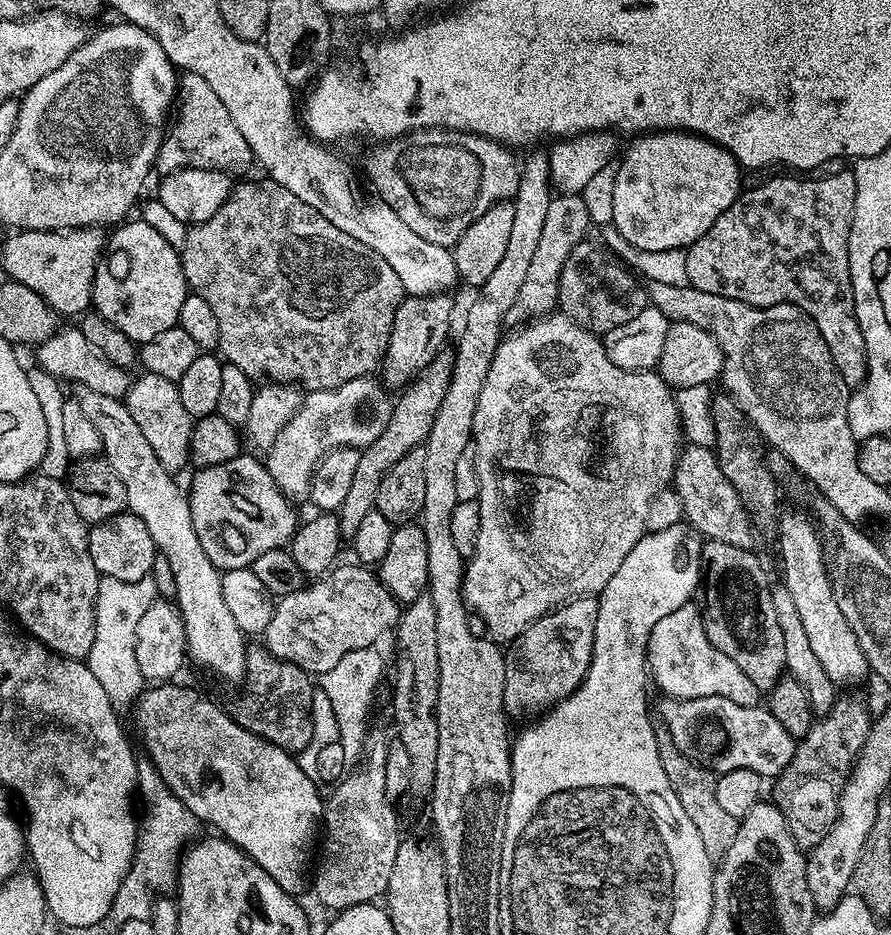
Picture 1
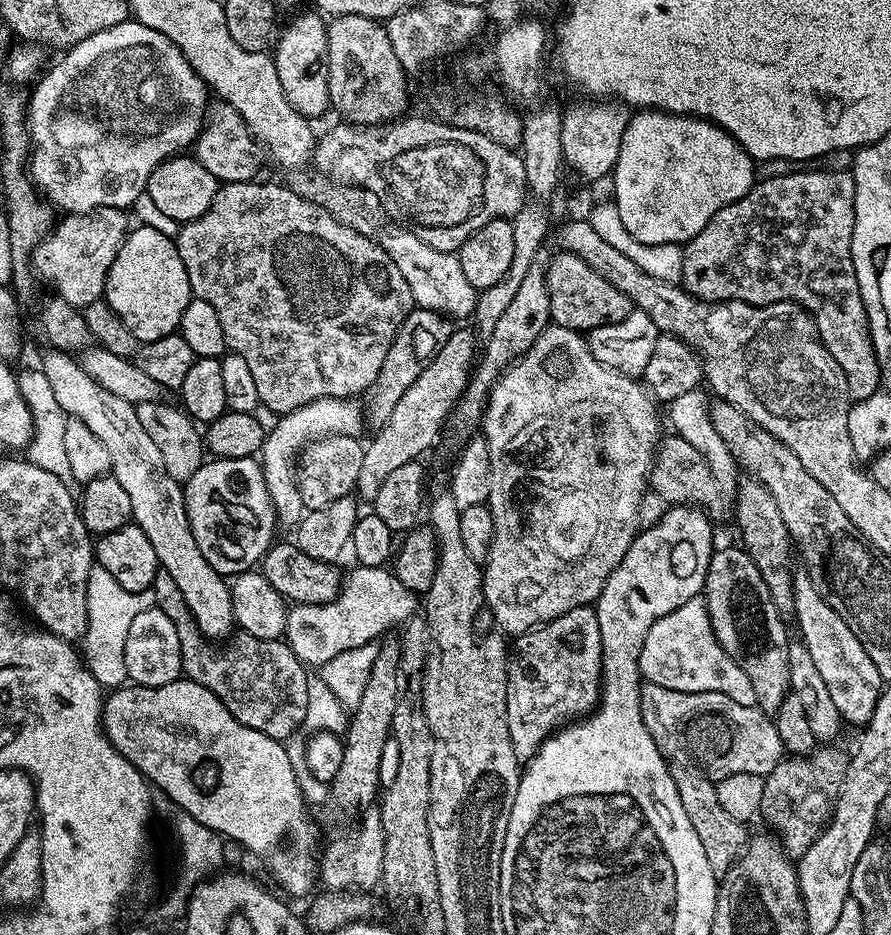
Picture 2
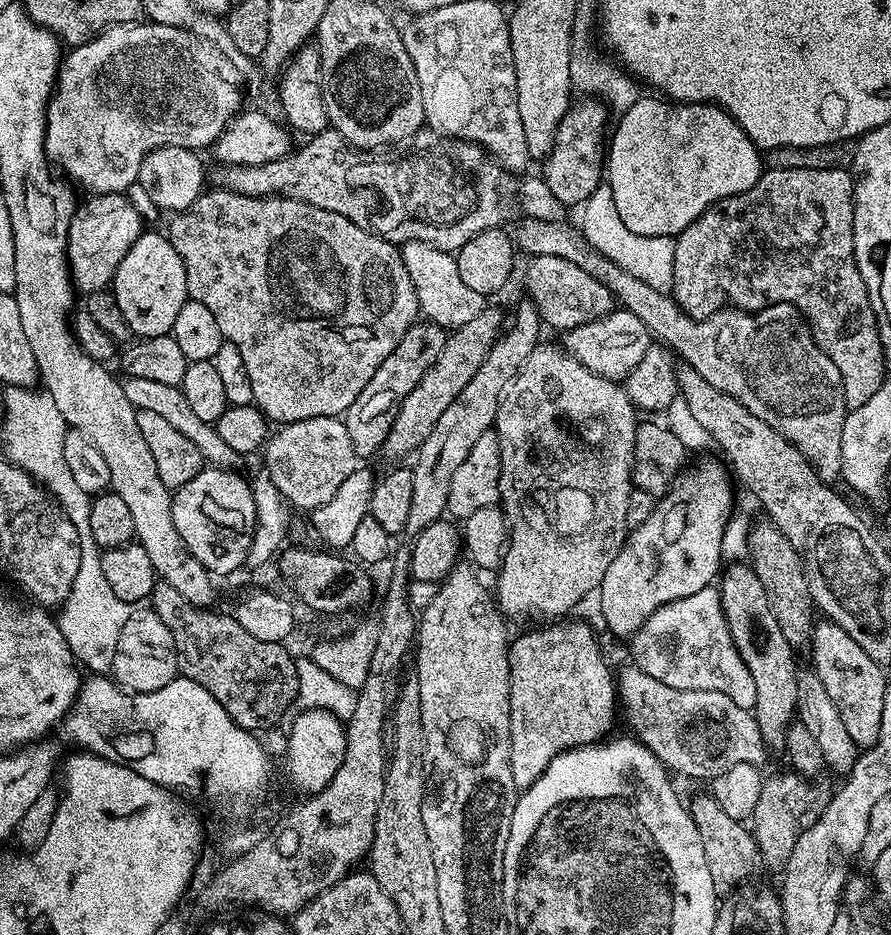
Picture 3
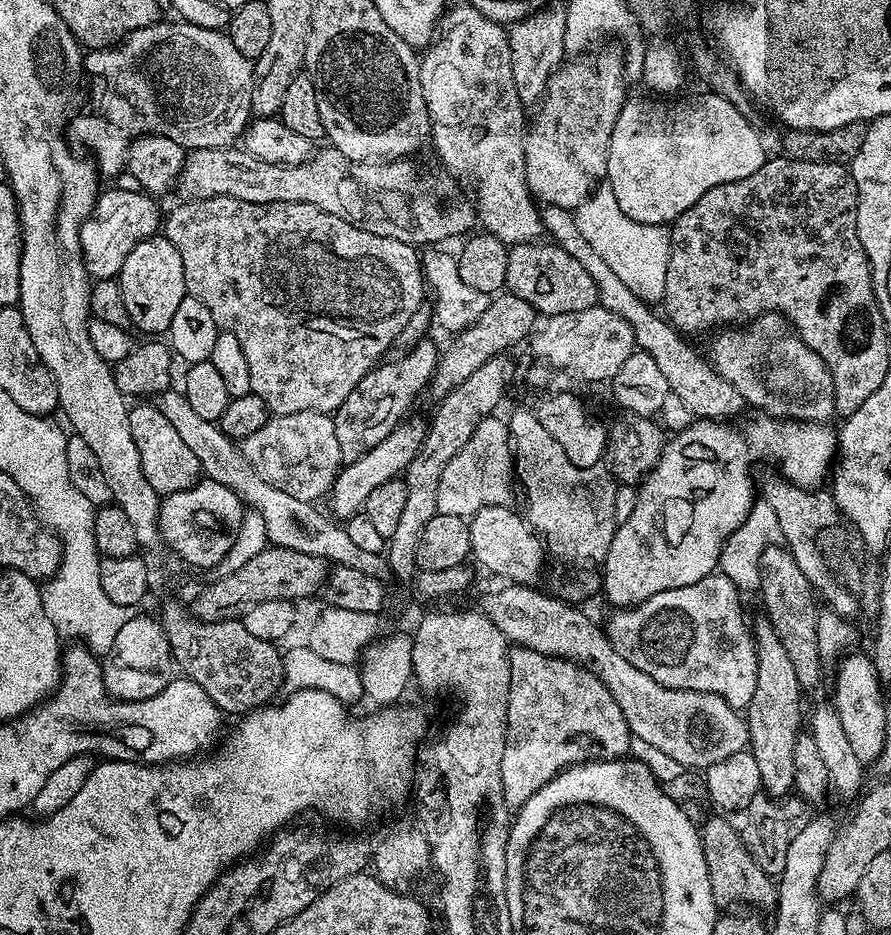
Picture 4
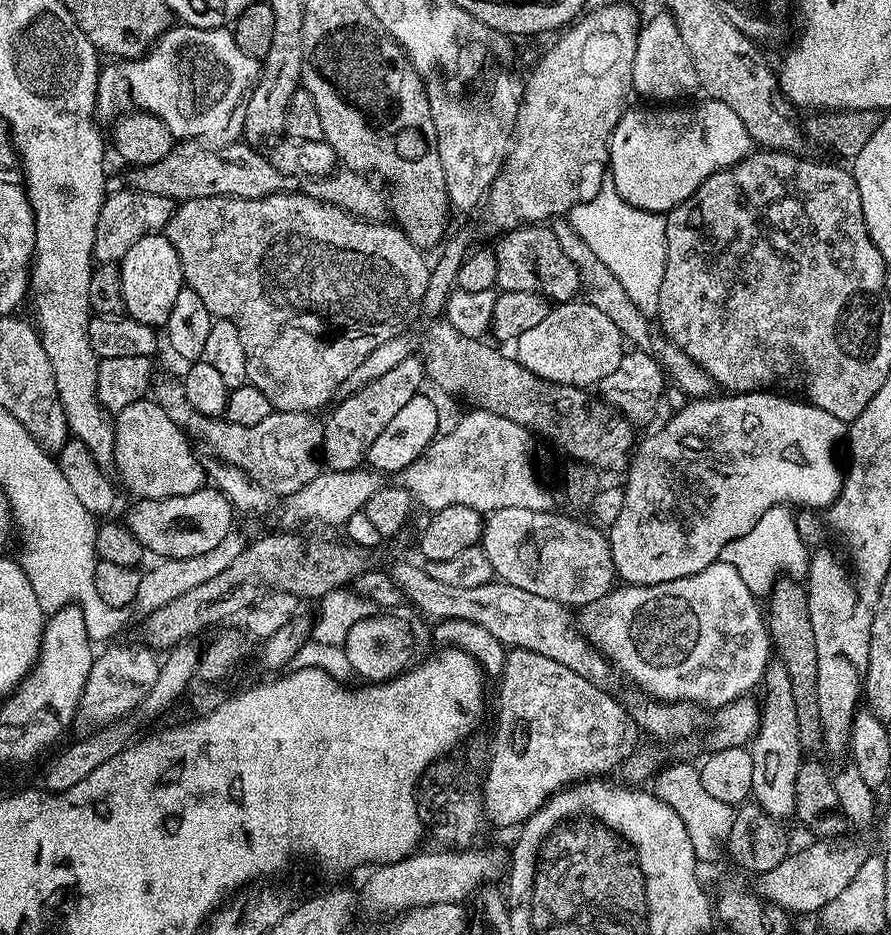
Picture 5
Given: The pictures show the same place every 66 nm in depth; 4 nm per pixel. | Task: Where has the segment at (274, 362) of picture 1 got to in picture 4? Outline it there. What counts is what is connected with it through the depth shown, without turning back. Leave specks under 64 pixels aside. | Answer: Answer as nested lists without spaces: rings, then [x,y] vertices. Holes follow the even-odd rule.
[[[215,196],[205,200],[185,199],[172,213],[165,215],[162,220],[162,235],[178,250],[182,258],[184,271],[184,286],[187,295],[198,298],[210,314],[214,314],[217,329],[234,334],[242,345],[242,354],[246,354],[246,362],[250,366],[251,392],[262,402],[266,402],[269,413],[274,416],[286,414],[302,414],[302,410],[335,413],[337,408],[350,398],[350,390],[366,378],[370,369],[376,367],[378,361],[385,355],[384,351],[395,345],[398,334],[406,322],[422,306],[426,296],[426,281],[422,267],[422,256],[413,245],[398,242],[398,238],[382,238],[378,234],[370,234],[366,230],[354,227],[350,222],[342,222],[334,214],[326,214],[318,210],[318,206],[310,206],[306,202],[270,202],[255,204],[242,202],[238,198]]]

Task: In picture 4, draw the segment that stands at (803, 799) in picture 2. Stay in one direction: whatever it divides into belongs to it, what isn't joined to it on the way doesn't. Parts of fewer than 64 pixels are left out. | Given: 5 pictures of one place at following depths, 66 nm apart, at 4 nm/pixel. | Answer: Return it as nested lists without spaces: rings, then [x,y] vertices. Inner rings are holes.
[[[761,794],[755,796],[745,808],[739,808],[731,813],[730,819],[734,830],[742,838],[746,850],[750,850],[750,858],[762,866],[762,870],[770,877],[779,877],[786,866],[786,854],[790,851],[790,842],[806,830],[806,826],[814,818],[813,809],[807,802],[795,794],[783,798]]]

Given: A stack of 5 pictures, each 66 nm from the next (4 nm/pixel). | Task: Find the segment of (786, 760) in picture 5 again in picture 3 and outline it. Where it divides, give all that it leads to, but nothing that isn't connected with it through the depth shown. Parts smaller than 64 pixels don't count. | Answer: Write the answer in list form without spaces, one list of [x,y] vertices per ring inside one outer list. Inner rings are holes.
[[[732,562],[729,568],[727,565],[718,580],[722,610],[726,614],[734,646],[742,662],[746,662],[746,670],[750,670],[750,678],[754,678],[756,691],[754,715],[764,743],[769,749],[780,750],[784,747],[786,730],[797,719],[800,677],[798,667],[796,668],[797,653],[790,646],[790,642],[786,642],[782,629],[774,619],[774,610],[770,610],[766,590],[762,590],[762,582],[758,582],[758,574],[747,563],[736,563],[740,562]]]

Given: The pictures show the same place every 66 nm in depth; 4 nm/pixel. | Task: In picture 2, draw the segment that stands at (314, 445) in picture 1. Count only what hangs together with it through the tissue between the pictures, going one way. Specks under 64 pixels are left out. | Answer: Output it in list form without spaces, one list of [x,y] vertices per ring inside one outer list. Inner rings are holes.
[[[324,397],[299,407],[298,410],[283,413],[274,428],[270,428],[265,435],[264,444],[260,451],[260,466],[263,480],[266,482],[267,492],[271,502],[277,510],[277,523],[281,529],[295,529],[299,524],[305,506],[302,502],[301,492],[297,486],[298,452],[324,435],[354,436],[361,435],[366,416],[363,405],[355,397],[346,399],[330,399]]]

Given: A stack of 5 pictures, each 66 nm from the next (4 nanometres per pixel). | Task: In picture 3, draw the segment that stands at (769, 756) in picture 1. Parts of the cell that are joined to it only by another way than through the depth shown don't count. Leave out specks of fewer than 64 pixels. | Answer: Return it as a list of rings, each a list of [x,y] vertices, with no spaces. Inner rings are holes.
[[[629,664],[621,673],[617,673],[616,685],[623,713],[625,710],[633,728],[631,731],[673,773],[710,782],[733,766],[761,765],[768,754],[755,715],[749,709],[738,706],[729,695],[722,694],[721,691],[677,690],[646,674],[635,664]]]

